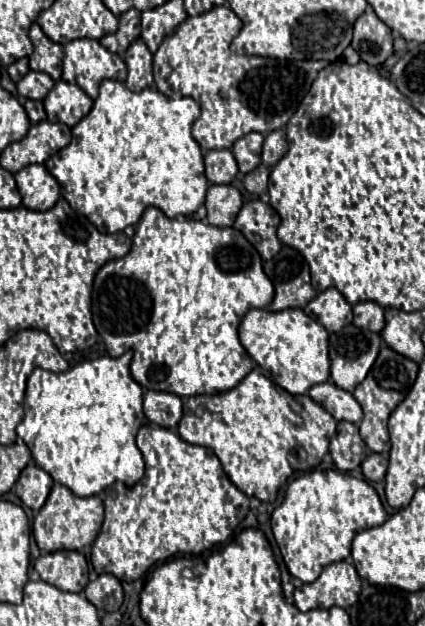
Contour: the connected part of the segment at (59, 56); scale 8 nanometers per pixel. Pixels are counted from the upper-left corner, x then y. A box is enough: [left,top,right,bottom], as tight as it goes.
[29,24,63,80]

